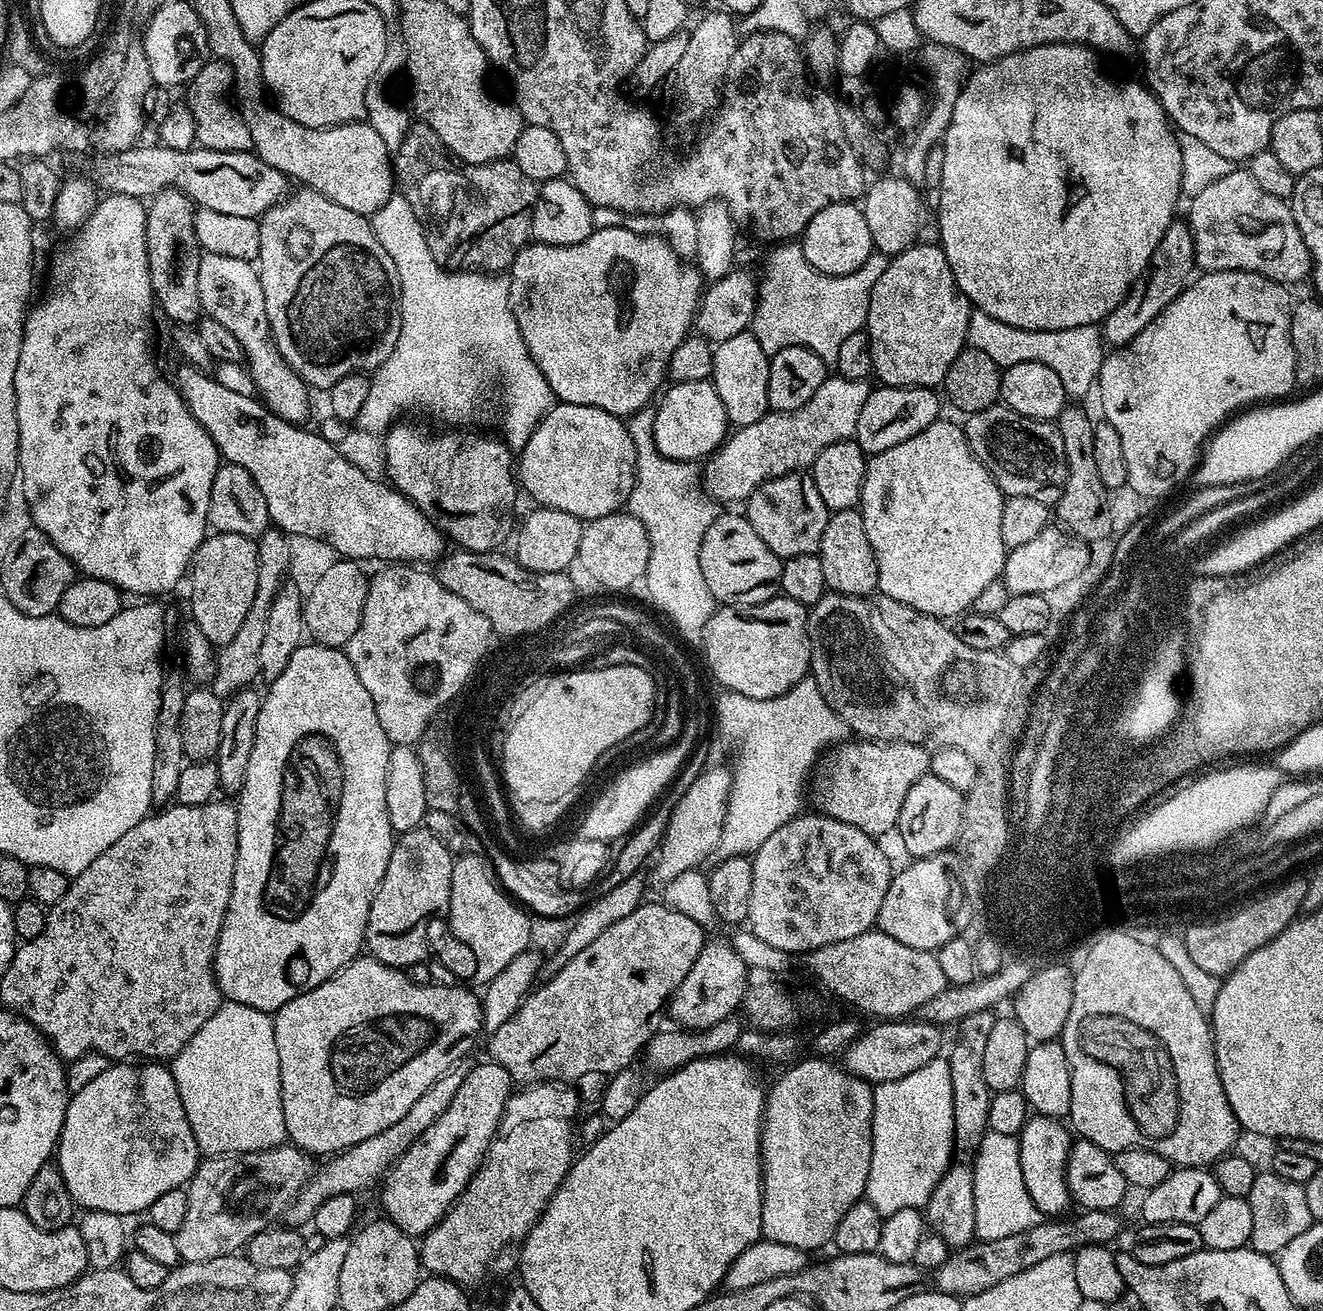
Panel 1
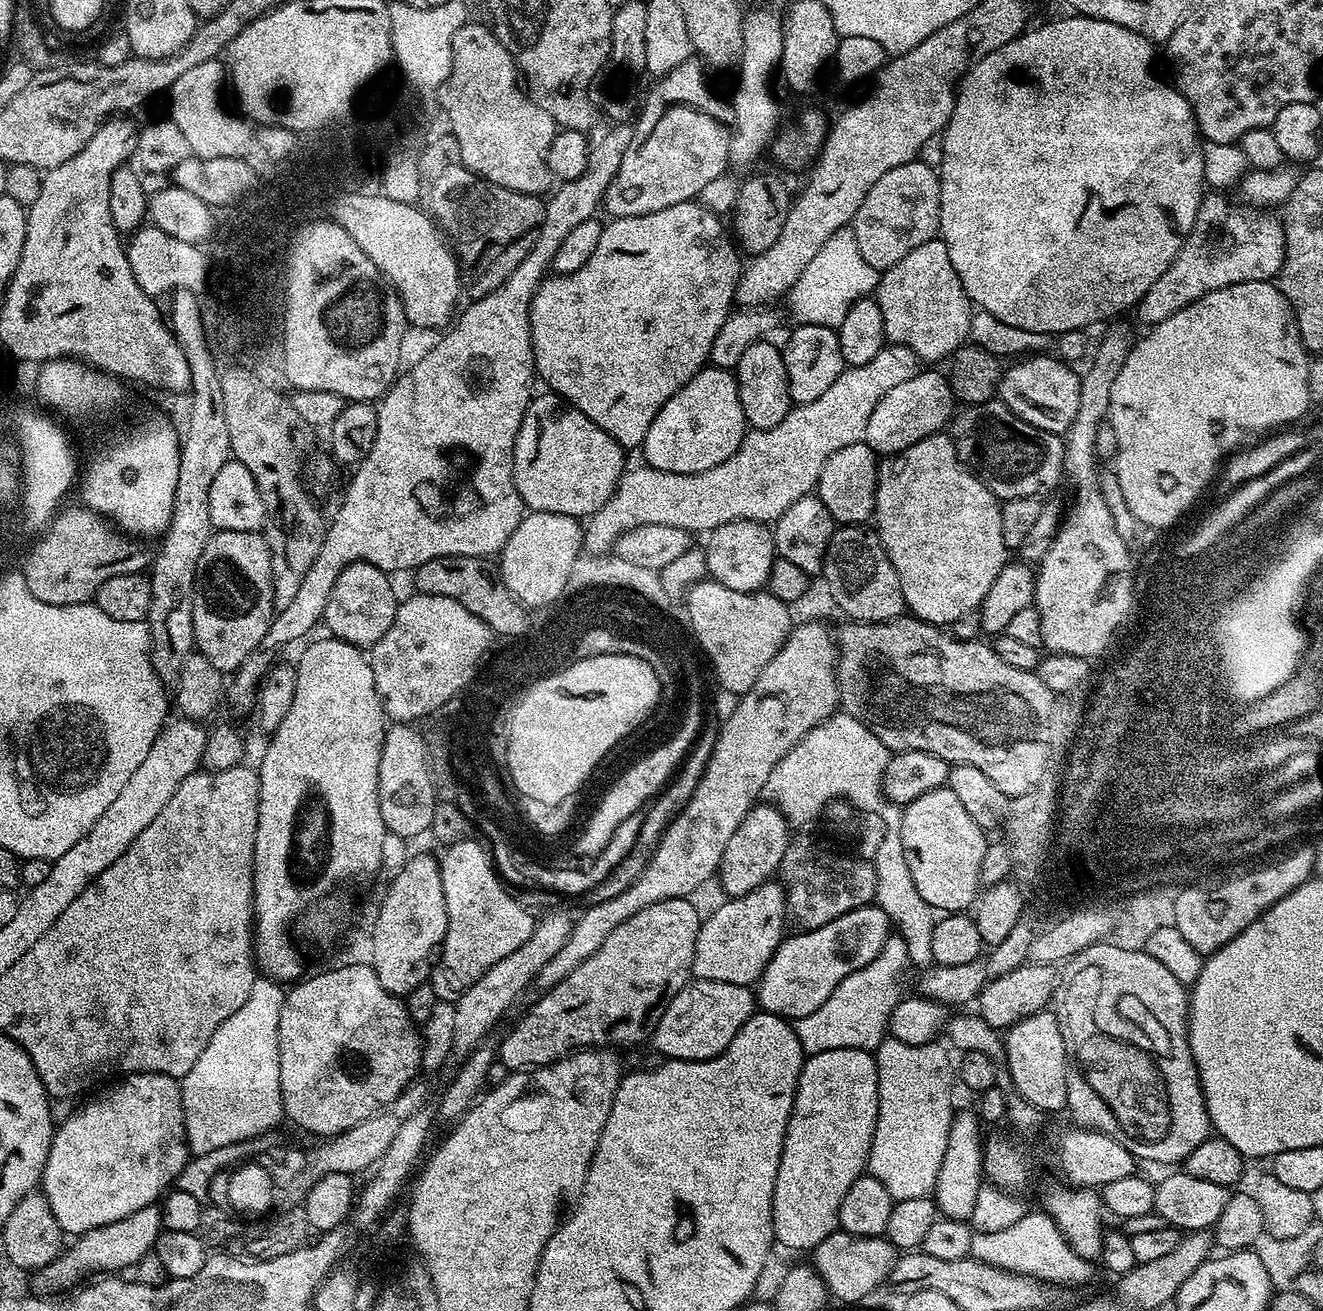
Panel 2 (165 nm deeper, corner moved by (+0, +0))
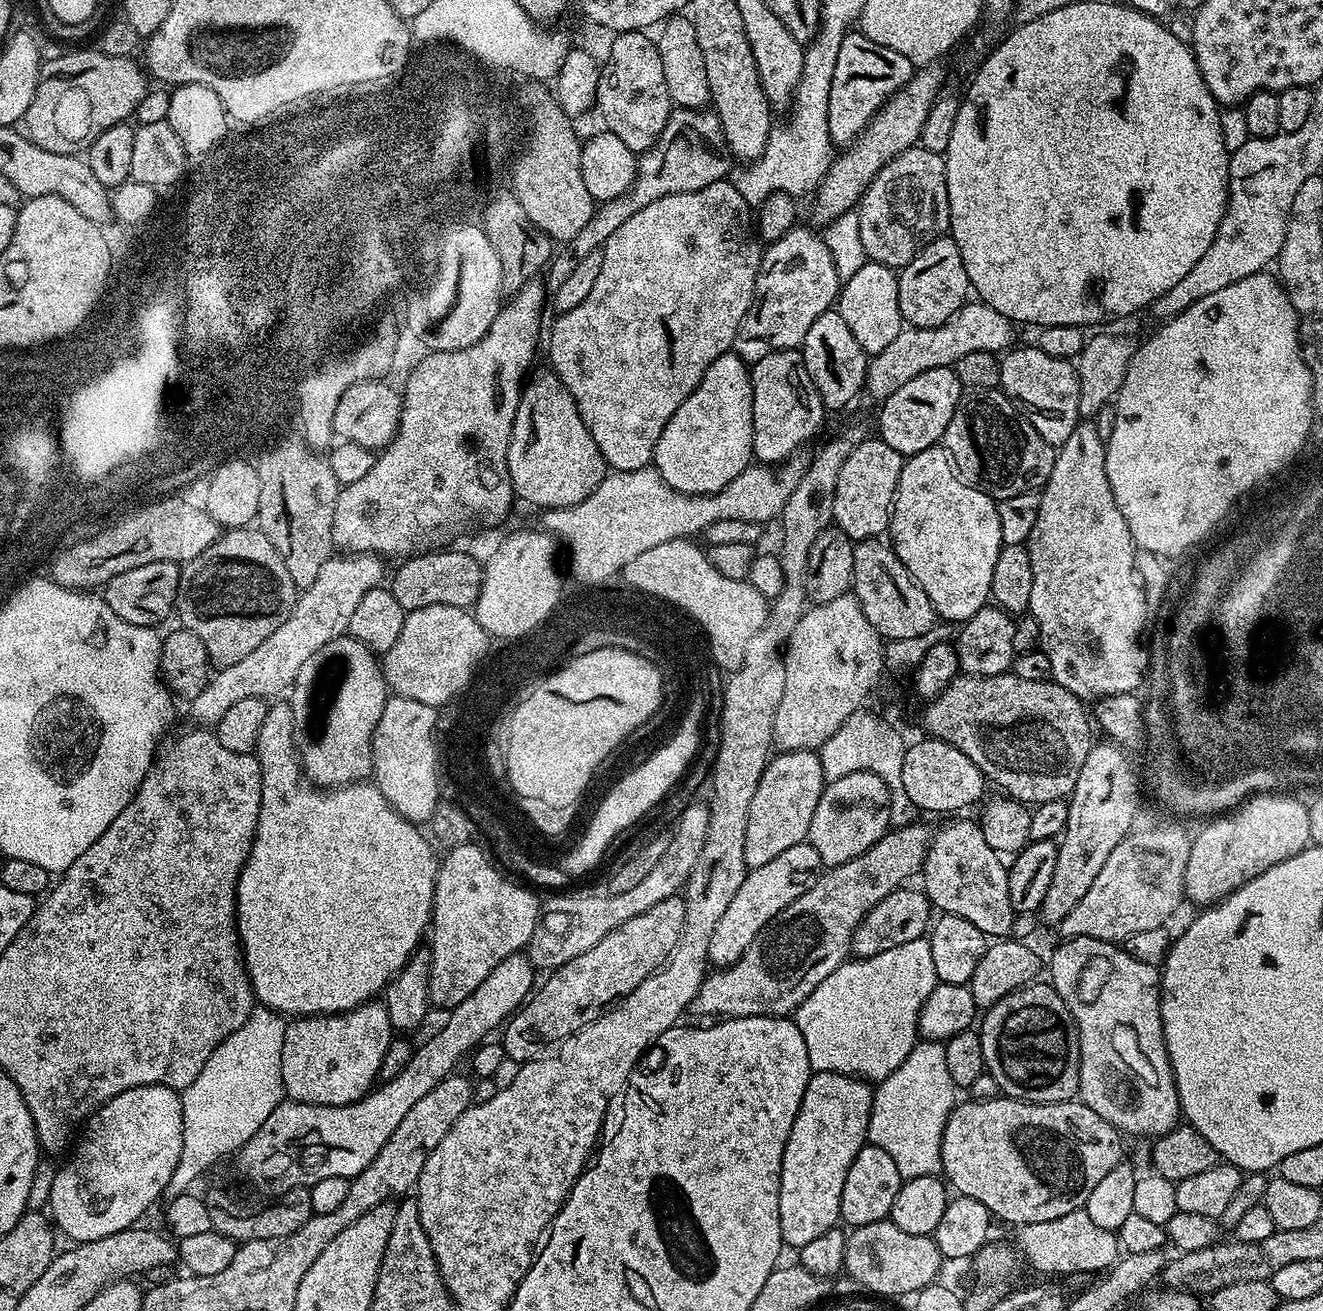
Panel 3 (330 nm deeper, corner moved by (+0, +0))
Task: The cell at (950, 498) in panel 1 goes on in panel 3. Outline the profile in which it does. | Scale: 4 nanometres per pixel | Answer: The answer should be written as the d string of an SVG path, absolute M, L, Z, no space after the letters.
M943 447L927 448L905 459L892 507L890 547L926 590L941 621L969 620L989 603L994 562L1004 544L996 506L988 493L961 478Z

